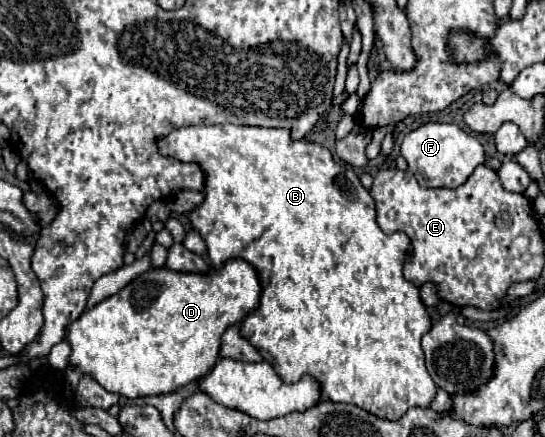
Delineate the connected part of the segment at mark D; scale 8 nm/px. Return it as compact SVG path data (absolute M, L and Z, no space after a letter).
M241 258L209 272L151 268L69 326L67 340L73 348L69 362L91 374L105 390L127 398L175 392L215 366L221 334L255 312L259 298L259 274Z

